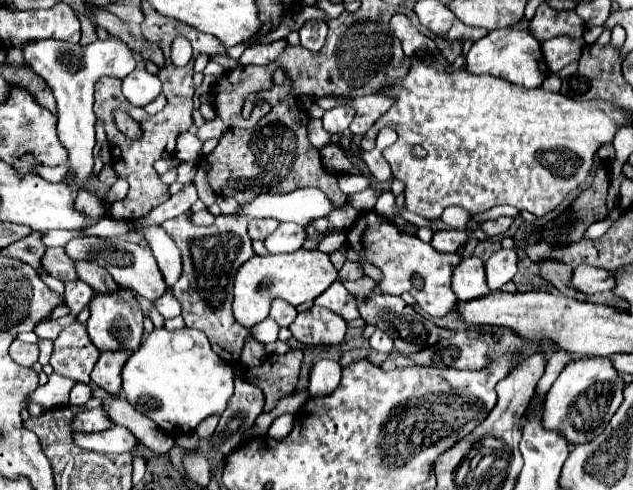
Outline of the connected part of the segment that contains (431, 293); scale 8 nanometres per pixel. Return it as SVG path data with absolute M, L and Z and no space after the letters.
M361 212L357 222L347 230L347 246L359 254L359 258L371 262L381 270L381 282L377 286L385 294L401 296L411 292L417 304L433 318L443 318L449 314L457 302L451 290L451 272L461 262L459 254L441 254L431 248L431 244L421 242L417 236L401 232L391 220L371 212Z

